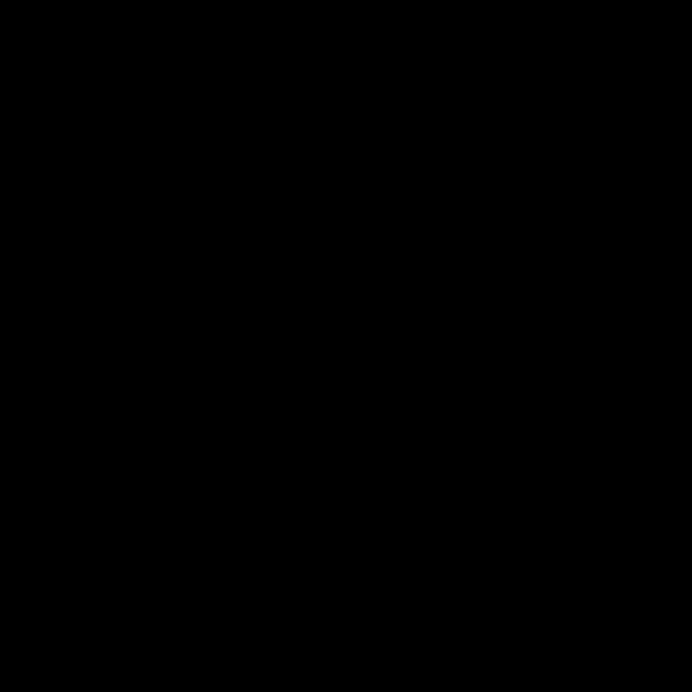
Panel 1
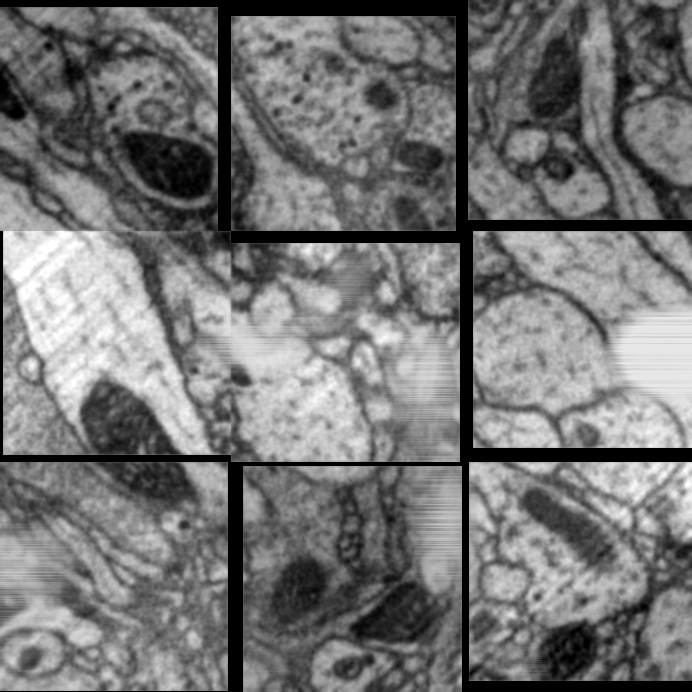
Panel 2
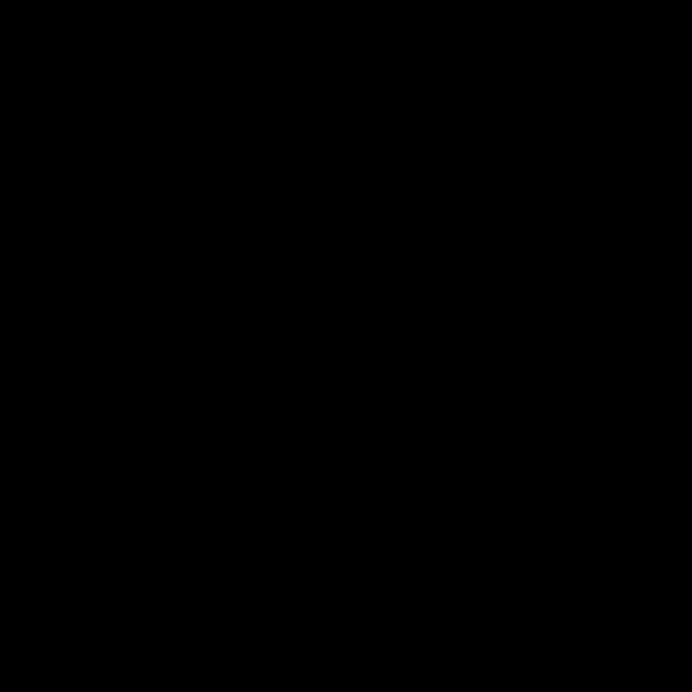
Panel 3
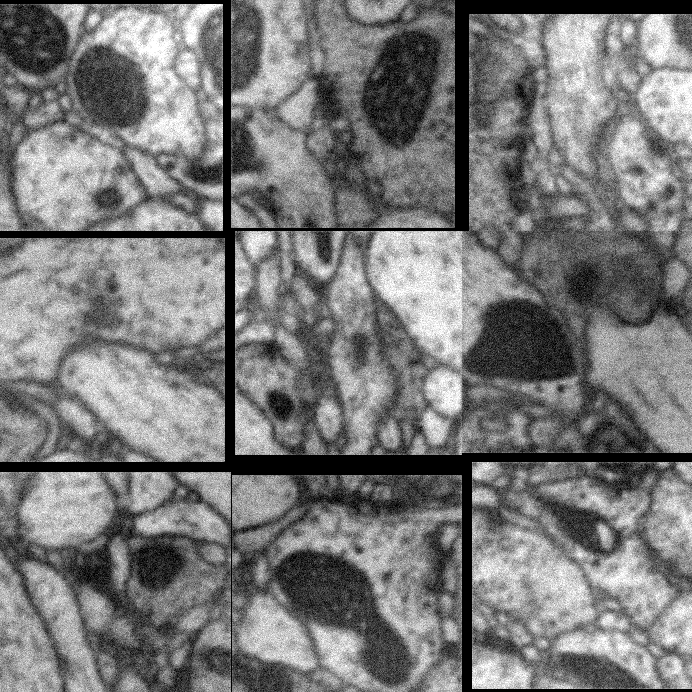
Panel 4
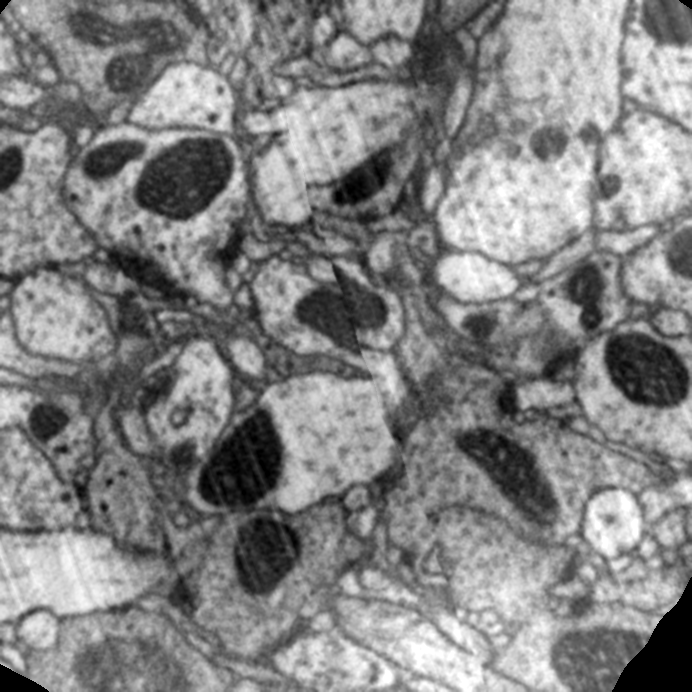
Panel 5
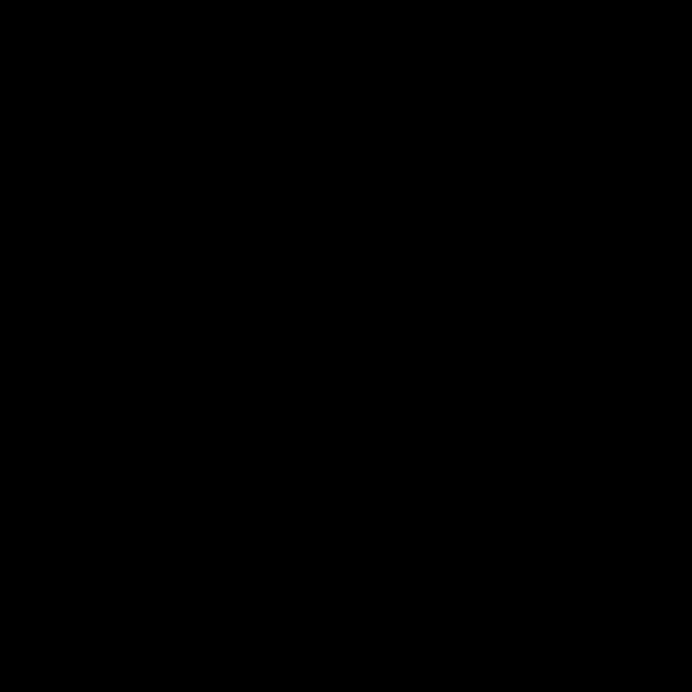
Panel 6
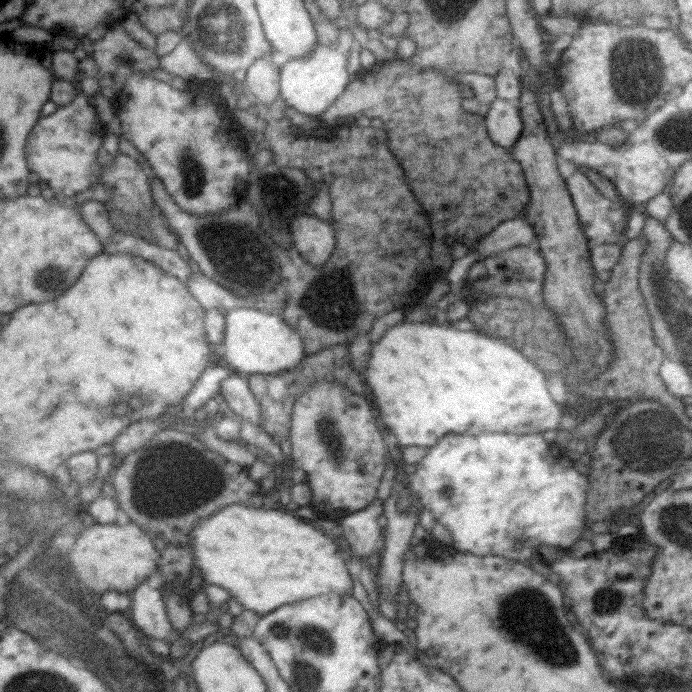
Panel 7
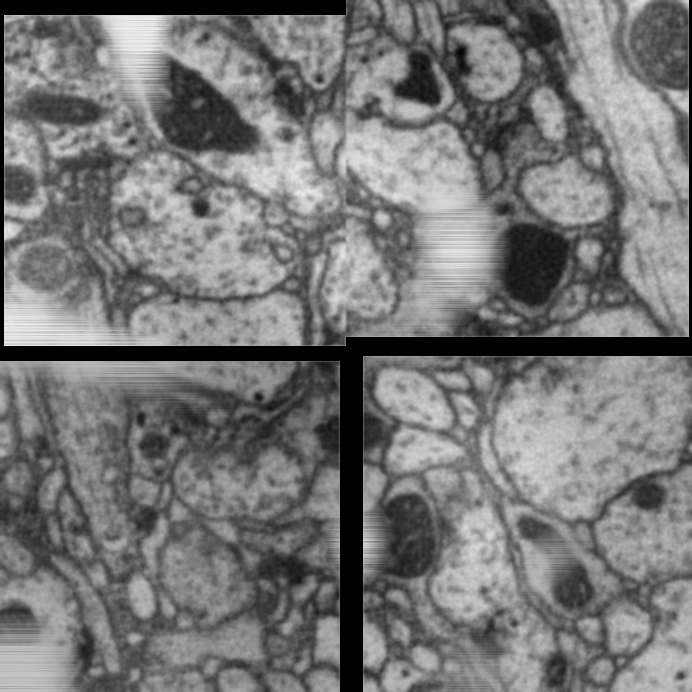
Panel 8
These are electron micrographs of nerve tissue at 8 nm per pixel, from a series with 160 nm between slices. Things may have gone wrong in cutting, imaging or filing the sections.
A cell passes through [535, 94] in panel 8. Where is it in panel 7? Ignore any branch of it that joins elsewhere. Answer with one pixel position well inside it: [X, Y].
[149, 614]

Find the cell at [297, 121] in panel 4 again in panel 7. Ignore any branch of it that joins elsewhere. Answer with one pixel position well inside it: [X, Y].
[314, 237]

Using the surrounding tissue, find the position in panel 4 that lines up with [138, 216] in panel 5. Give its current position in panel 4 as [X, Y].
[385, 603]

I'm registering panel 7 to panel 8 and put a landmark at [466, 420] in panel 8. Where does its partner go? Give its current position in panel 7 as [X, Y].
[231, 333]

